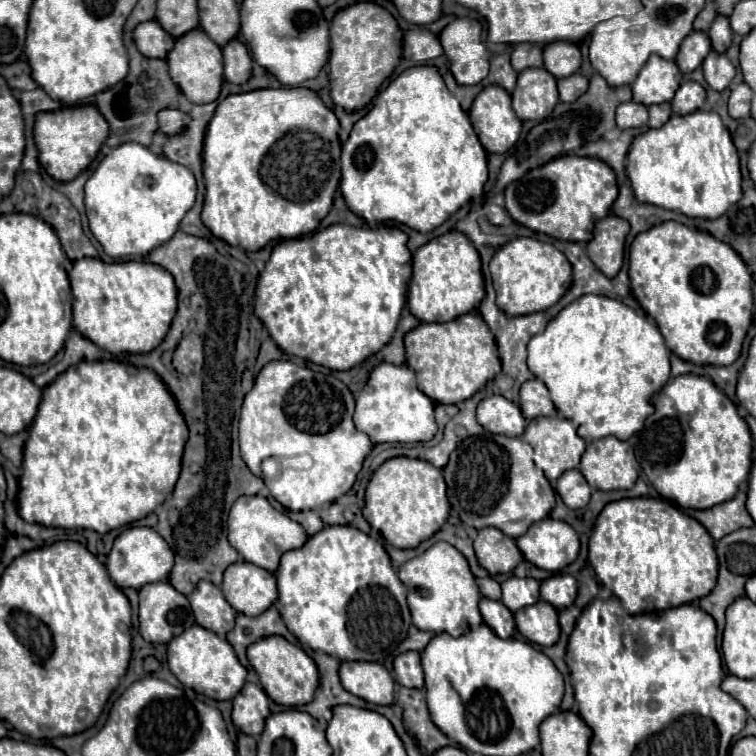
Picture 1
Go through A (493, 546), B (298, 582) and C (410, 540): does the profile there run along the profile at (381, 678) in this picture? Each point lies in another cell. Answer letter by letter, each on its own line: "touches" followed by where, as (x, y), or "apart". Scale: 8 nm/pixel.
A: apart
B: touches (363, 660)
C: apart

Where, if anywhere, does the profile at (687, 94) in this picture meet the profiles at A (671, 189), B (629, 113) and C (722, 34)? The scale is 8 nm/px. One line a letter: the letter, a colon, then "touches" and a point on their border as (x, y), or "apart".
A: touches (690, 112)
B: apart
C: apart

